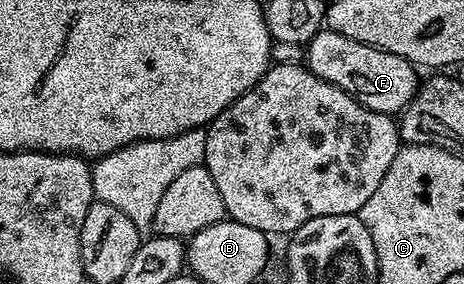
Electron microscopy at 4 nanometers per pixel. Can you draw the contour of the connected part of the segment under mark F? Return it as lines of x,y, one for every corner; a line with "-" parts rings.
317,32
315,38
309,40
304,52
304,63
319,78
339,86
339,90
351,94
360,104
376,112
400,114
409,107
417,93
418,69
410,60
399,58
399,54
385,52
382,48
355,42
342,32

